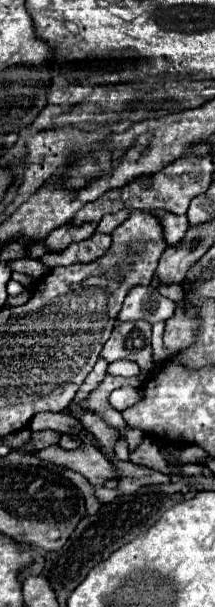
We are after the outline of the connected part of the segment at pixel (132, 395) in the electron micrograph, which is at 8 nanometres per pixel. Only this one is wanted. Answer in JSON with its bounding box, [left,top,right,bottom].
[110,387,142,411]

